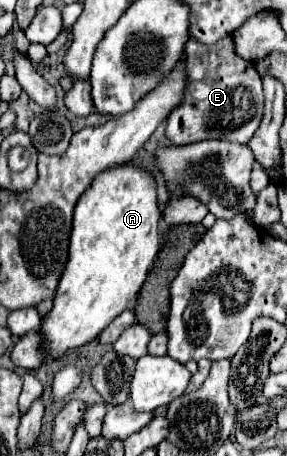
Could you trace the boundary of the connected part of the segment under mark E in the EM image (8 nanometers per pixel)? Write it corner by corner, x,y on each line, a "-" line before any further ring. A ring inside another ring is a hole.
225,36
215,44
201,44
191,38
185,44
185,62
185,96
183,102
169,114
165,136
177,146
207,138
219,138
239,144
251,142
263,118
261,78
253,62
241,58
235,52
231,36

